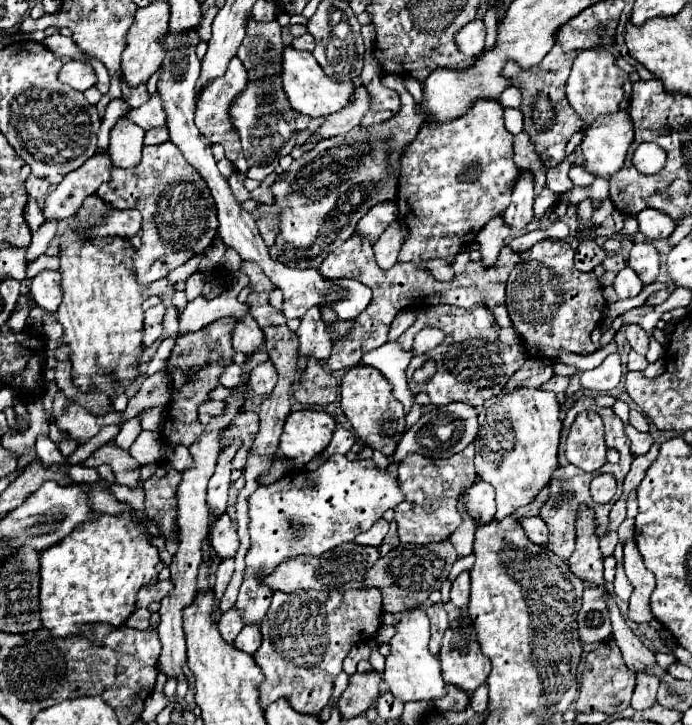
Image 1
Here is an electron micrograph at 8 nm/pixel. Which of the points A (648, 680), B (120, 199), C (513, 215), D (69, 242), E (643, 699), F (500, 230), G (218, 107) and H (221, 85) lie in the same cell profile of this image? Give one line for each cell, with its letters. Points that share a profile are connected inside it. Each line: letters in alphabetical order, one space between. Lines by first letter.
A E
B
C
D
F
G H

